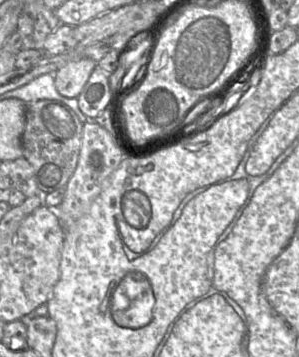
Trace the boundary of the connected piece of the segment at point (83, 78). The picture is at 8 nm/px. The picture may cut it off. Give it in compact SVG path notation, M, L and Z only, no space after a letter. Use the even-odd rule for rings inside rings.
M89 58L67 63L54 74L56 90L64 97L77 98L96 65L97 62Z

